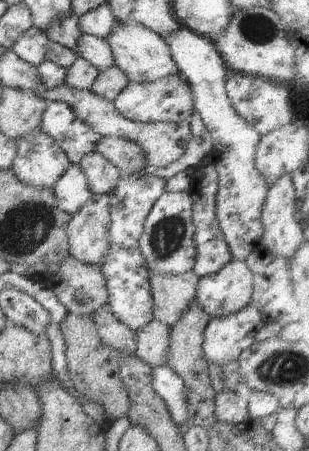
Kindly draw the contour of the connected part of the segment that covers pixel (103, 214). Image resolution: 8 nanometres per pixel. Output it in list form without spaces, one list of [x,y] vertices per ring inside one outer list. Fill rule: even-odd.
[[[92,193],[91,198],[74,215],[67,227],[70,256],[81,264],[101,268],[109,252],[111,228],[109,196]]]

